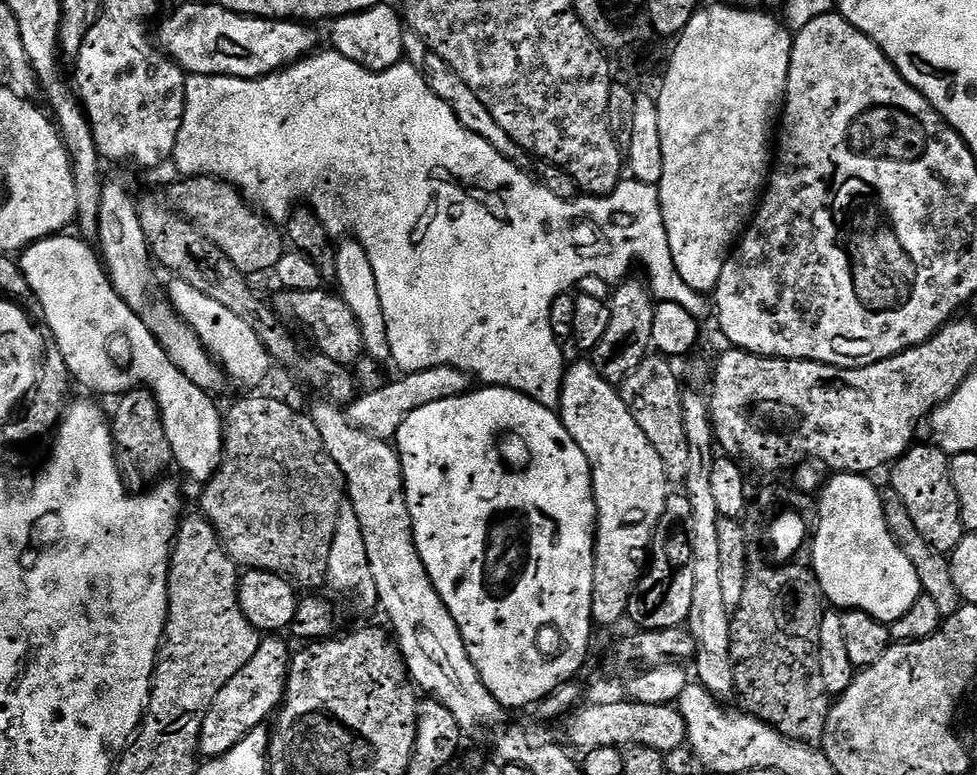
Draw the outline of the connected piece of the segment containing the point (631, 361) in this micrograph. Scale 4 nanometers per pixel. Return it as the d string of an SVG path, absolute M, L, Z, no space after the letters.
M629 278L617 285L610 296L610 326L598 346L590 353L591 363L599 372L613 382L622 382L647 358L652 348L654 334L654 310L657 301L654 299L651 287L639 284L635 278Z

